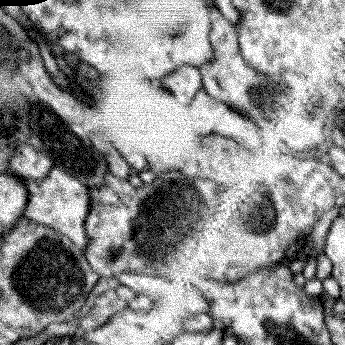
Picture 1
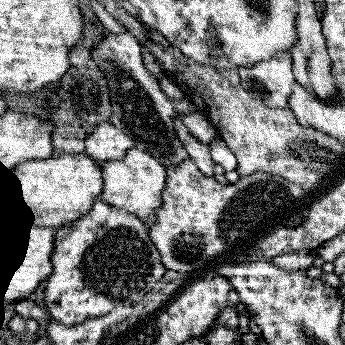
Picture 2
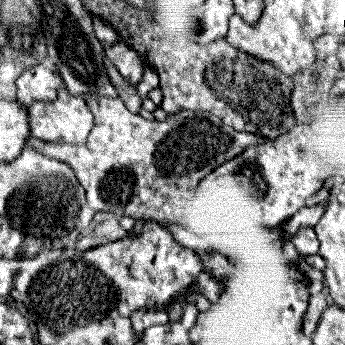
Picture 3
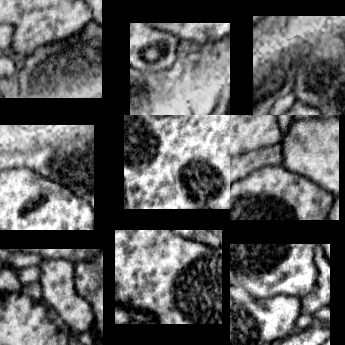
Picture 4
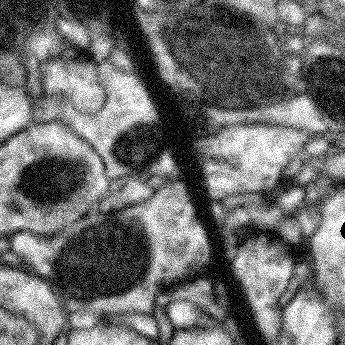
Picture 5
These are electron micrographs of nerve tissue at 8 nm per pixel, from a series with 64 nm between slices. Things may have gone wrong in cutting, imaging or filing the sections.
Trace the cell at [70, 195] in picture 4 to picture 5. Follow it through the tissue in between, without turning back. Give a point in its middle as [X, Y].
[237, 162]

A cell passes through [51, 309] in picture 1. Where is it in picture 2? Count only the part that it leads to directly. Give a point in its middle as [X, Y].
[106, 261]

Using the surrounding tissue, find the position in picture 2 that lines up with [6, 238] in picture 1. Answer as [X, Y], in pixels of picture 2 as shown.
[85, 219]

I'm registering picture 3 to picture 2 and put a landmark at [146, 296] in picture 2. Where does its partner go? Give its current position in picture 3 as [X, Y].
[79, 239]

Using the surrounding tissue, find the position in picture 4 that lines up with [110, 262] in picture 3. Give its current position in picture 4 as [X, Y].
[186, 260]

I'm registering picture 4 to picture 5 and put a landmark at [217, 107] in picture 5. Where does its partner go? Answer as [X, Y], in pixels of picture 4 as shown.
[36, 148]

